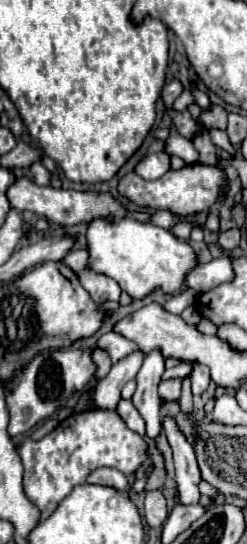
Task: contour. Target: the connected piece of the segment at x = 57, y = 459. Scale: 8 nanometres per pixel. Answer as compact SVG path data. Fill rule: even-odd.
M90 409L72 413L44 439L20 441L20 461L24 465L24 493L46 519L54 507L98 467L114 467L124 475L134 475L148 457L148 443L136 431L130 431L116 411Z

